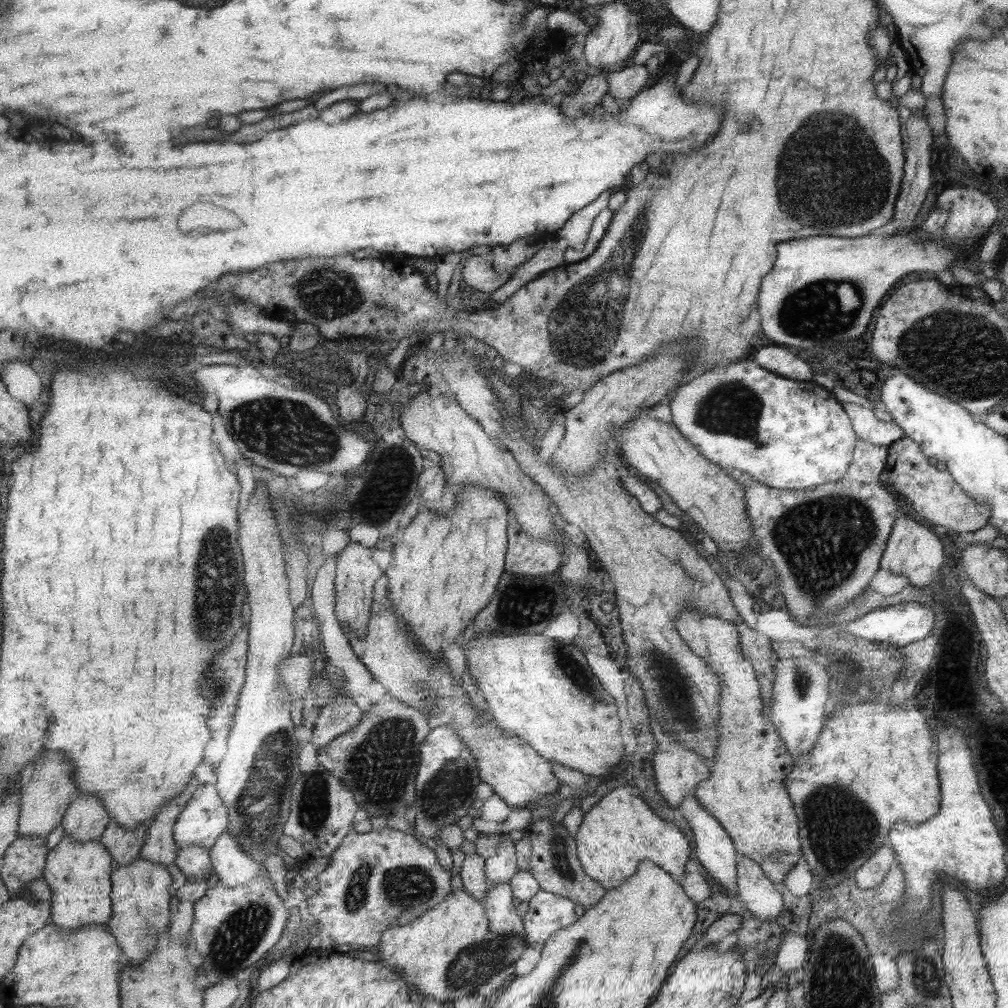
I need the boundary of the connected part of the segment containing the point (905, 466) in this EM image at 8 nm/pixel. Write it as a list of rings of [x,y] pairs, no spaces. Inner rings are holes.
[[[901,437],[887,447],[887,487],[893,487],[905,500],[911,504],[917,516],[921,516],[931,524],[945,526],[949,530],[960,532],[975,532],[989,520],[989,505],[977,503],[961,490],[961,487],[948,475],[939,474],[938,470],[929,464],[929,460],[921,449],[909,438]]]

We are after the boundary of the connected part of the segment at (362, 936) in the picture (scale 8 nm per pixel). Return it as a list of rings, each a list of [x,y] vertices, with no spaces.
[[[388,827],[377,828],[367,833],[350,830],[343,842],[330,854],[327,867],[312,880],[317,890],[305,898],[308,913],[313,916],[318,934],[307,938],[307,948],[334,950],[339,944],[347,944],[351,950],[364,946],[375,946],[386,928],[411,923],[425,911],[435,907],[449,896],[449,872],[443,870],[435,854],[419,843],[413,835]]]

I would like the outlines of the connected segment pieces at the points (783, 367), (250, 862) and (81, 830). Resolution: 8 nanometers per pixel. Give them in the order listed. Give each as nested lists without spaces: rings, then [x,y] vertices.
[[[776,344],[759,346],[752,357],[759,367],[768,369],[779,377],[788,377],[794,381],[811,381],[812,368],[802,359],[785,350],[783,346]]]
[[[227,831],[215,839],[208,853],[211,869],[217,874],[217,883],[225,887],[248,884],[253,878],[261,879],[267,875],[263,865],[249,857]]]
[[[76,794],[64,816],[62,826],[64,835],[77,841],[99,841],[111,821],[112,816],[101,799],[89,794]]]

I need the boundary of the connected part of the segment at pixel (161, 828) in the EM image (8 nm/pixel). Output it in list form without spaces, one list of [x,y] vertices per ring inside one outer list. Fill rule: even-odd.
[[[191,778],[187,787],[177,797],[167,801],[158,811],[158,815],[155,815],[155,818],[151,820],[139,850],[138,856],[141,859],[147,859],[151,863],[157,863],[157,865],[163,865],[167,868],[167,865],[177,858],[178,850],[175,849],[173,833],[174,824],[187,801],[196,792],[195,786],[197,783],[195,783],[195,779]]]

